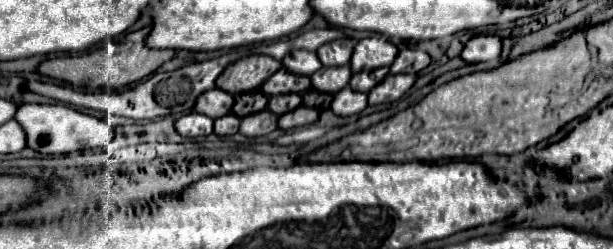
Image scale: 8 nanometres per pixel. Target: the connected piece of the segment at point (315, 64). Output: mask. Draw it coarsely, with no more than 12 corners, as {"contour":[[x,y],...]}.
{"contour":[[290,52],[282,60],[284,68],[310,76],[322,64],[316,52]]}

